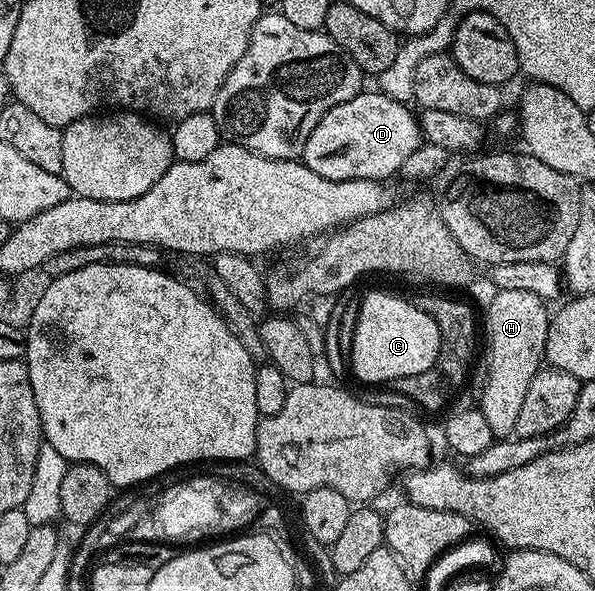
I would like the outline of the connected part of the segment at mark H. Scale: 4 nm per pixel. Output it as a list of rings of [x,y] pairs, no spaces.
[[[498,290],[495,297],[487,304],[487,317],[482,317],[481,324],[487,327],[487,381],[483,384],[483,393],[479,396],[477,407],[489,422],[489,430],[493,430],[496,438],[515,436],[517,417],[521,415],[521,405],[525,403],[525,394],[529,391],[529,382],[539,369],[544,367],[547,354],[547,339],[552,313],[547,312],[548,301],[537,298],[537,294],[529,294],[526,290]]]

